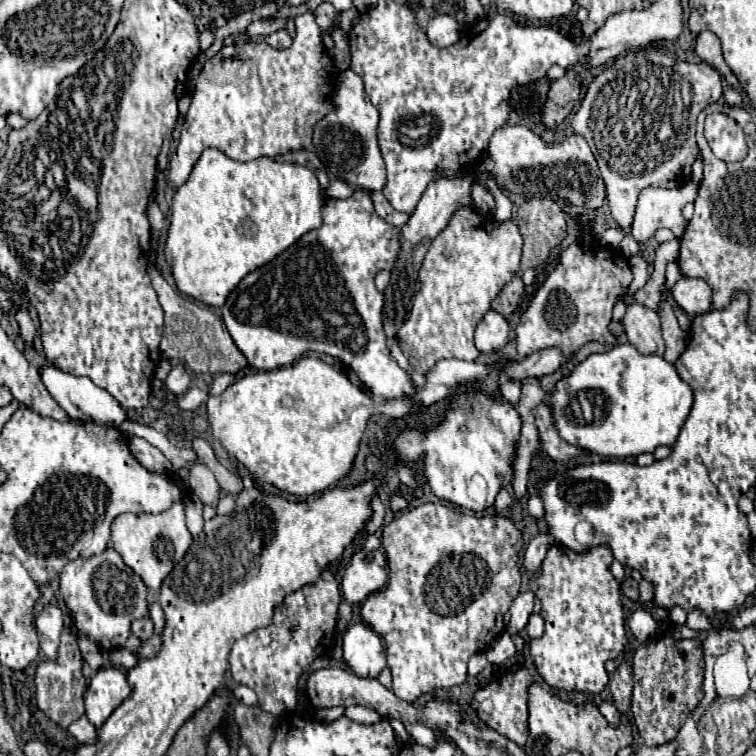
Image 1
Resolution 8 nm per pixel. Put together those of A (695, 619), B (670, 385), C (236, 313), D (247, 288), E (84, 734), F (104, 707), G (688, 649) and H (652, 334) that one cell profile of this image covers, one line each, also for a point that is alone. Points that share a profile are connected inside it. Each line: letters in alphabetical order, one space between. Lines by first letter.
A
B
C D
E
F
G
H

